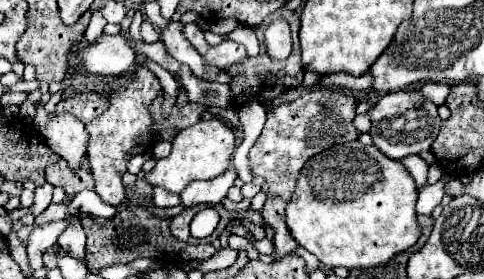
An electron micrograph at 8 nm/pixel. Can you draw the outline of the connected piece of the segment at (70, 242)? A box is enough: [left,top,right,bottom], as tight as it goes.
[58,216,86,262]

